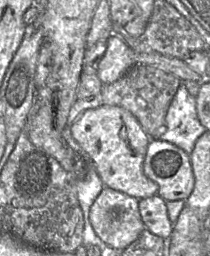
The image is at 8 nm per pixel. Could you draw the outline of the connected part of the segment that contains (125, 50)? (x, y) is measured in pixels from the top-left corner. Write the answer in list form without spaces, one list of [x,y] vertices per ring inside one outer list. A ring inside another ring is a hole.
[[[112,34],[107,39],[107,50],[98,65],[97,75],[103,84],[113,83],[136,64],[136,52],[124,38]]]

